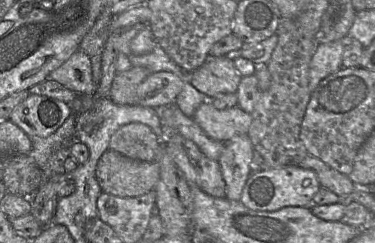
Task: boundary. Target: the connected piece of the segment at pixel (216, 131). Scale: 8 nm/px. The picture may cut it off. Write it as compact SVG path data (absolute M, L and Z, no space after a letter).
M209 100L198 107L192 118L210 138L221 142L248 134L252 122L251 114L238 105L218 110Z

